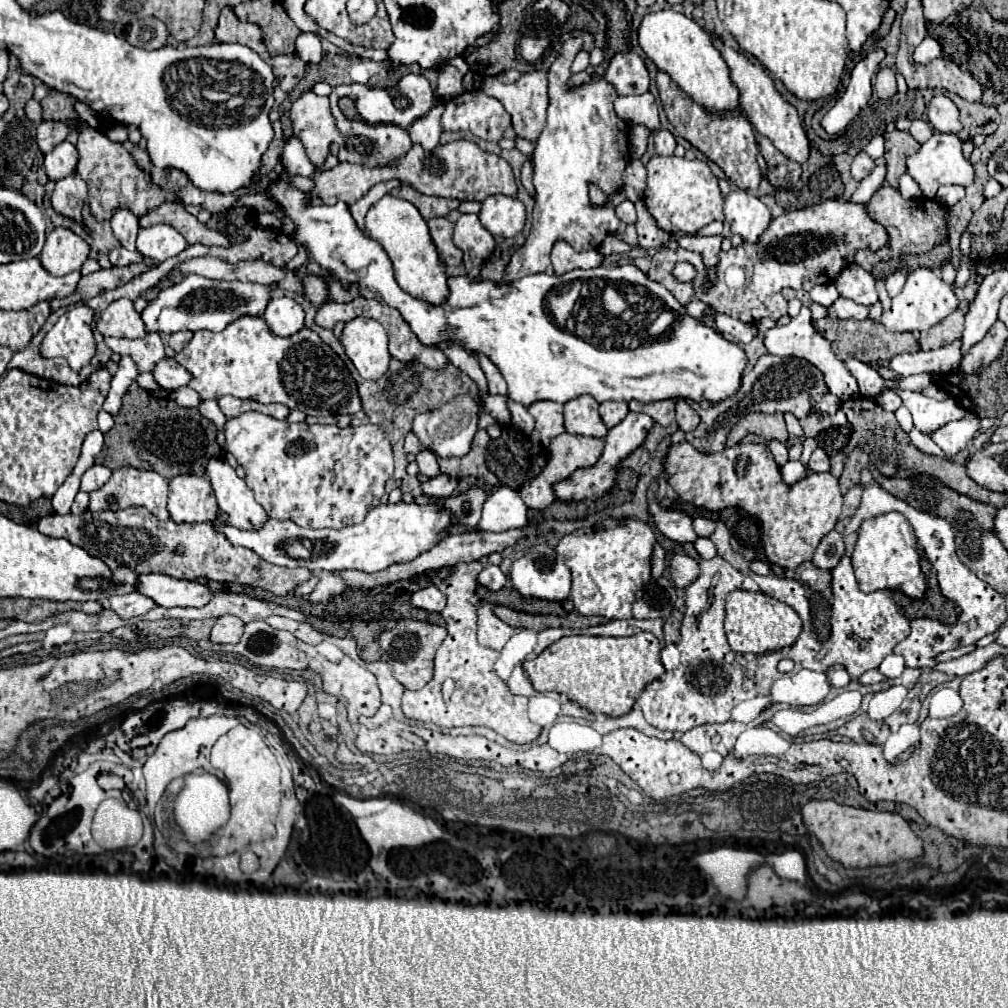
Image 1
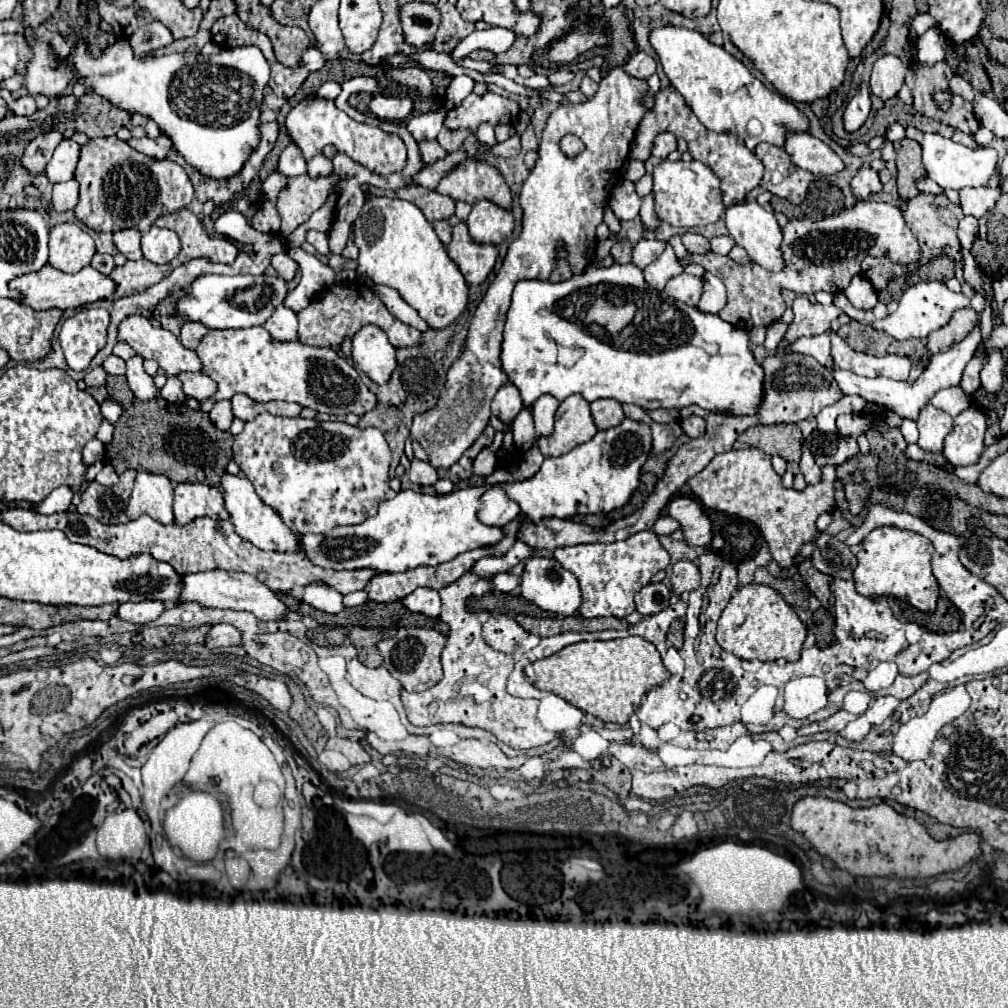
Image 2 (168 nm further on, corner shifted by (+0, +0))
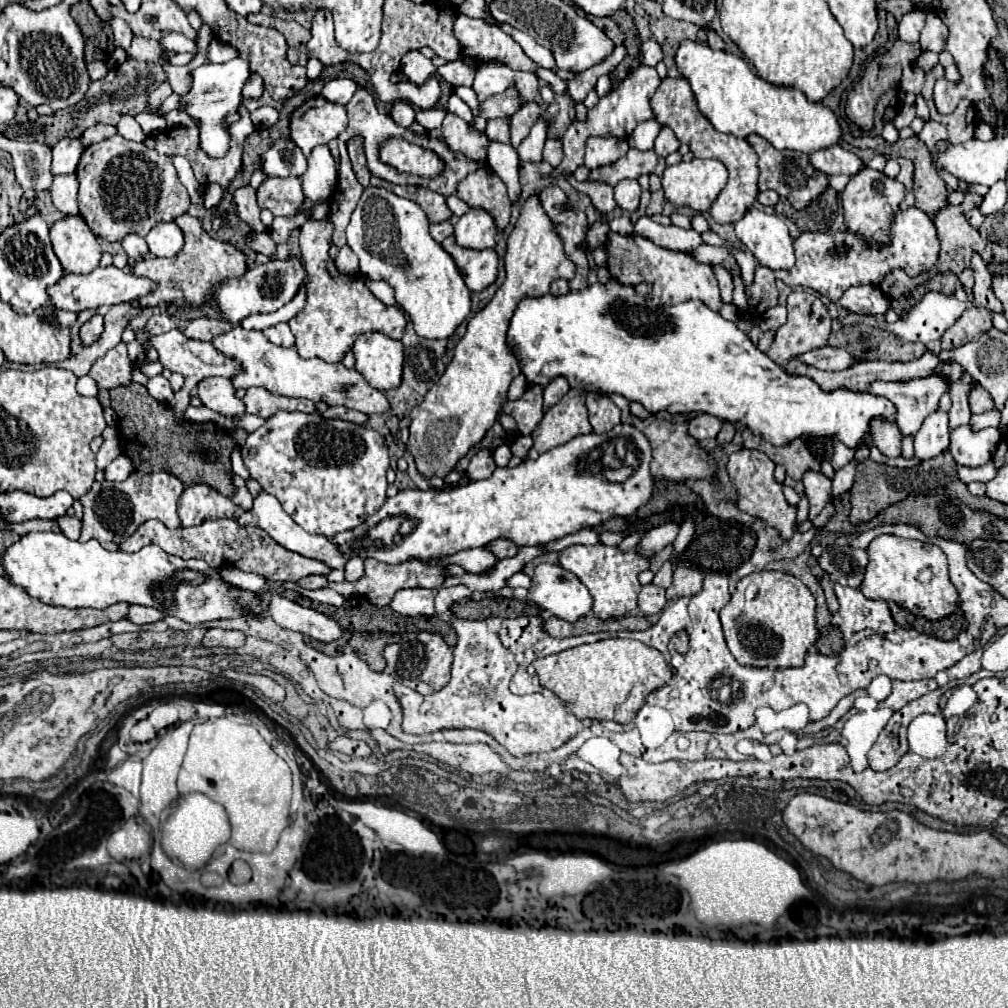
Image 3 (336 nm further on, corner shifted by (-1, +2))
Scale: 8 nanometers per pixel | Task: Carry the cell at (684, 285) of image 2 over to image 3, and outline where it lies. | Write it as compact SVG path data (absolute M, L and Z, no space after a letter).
M612 231L608 233L608 239L606 239L606 253L608 253L606 267L612 279L616 279L622 285L652 283L652 299L656 299L660 305L674 305L686 299L700 299L712 311L720 311L720 307L724 305L720 299L720 289L718 289L718 281L712 271L712 265L698 263L692 257L692 253L660 247L652 243L650 239L634 235L634 233L618 235Z

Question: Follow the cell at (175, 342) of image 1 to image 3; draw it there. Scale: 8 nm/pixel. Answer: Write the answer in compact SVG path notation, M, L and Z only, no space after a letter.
M200 317L190 321L190 325L184 329L184 335L188 339L198 339L198 341L212 341L216 335L222 335L226 331L230 331L234 325L222 319L208 319L208 317Z

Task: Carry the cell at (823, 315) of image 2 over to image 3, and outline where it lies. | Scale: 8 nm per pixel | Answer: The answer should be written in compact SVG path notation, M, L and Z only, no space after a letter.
M792 291L788 295L786 307L788 307L788 321L776 331L776 337L768 349L768 357L778 365L786 365L790 361L790 357L800 355L802 351L812 351L812 349L824 347L828 343L830 323L832 323L826 305L814 293Z

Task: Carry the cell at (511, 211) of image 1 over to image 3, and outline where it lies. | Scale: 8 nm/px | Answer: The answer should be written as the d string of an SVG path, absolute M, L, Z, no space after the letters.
M470 209L454 225L454 239L460 247L466 249L488 249L494 247L494 237L498 229L494 219L484 209Z

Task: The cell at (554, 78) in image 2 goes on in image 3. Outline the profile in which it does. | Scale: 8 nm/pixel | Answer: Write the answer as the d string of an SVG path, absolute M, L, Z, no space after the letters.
M500 23L498 27L500 27L504 33L508 33L508 35L526 51L526 55L530 55L530 59L534 59L540 67L544 67L544 69L554 69L554 67L556 67L554 57L550 55L550 51L546 51L546 47L538 45L528 33L524 33L524 31L520 31L520 29L508 25L508 23Z

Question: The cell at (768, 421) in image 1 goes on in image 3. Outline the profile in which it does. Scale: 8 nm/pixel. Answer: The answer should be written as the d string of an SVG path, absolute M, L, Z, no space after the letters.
M748 427L742 429L742 439L746 449L758 449L766 453L776 465L784 465L794 481L802 481L802 475L806 471L820 471L820 463L810 455L802 439L794 439L788 447L774 447L772 443L752 435Z

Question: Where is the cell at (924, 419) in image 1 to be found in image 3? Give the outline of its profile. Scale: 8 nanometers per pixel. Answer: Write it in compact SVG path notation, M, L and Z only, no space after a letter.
M936 411L928 415L920 431L914 435L914 451L920 461L932 459L948 449L948 413Z

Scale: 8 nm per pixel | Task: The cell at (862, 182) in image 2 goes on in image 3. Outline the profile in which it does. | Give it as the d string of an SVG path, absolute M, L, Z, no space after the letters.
M870 167L862 169L860 173L852 175L844 193L842 193L842 209L844 209L844 223L850 233L860 235L866 243L880 243L886 245L892 241L890 233L890 223L900 209L900 203L904 201L906 187L896 181L886 177L882 171L874 171Z

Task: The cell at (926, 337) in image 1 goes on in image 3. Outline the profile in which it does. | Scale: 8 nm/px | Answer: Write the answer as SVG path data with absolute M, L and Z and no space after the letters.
M970 307L942 337L942 349L958 349L980 339L992 327L992 313L984 307Z

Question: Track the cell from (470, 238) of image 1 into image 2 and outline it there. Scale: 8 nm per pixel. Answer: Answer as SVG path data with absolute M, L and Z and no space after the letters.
M465 223L453 227L453 239L447 247L447 253L457 263L469 285L483 283L497 259L497 247L491 243L473 241Z

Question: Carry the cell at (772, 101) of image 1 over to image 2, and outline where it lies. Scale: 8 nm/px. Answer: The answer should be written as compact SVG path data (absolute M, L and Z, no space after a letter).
M787 131L783 149L797 167L807 169L815 175L833 175L845 167L843 161L825 143L809 133Z

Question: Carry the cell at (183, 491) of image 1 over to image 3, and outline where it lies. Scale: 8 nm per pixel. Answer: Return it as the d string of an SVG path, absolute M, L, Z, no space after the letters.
M190 485L178 501L178 515L182 527L200 525L208 519L238 519L244 513L232 499L220 495L208 485Z

